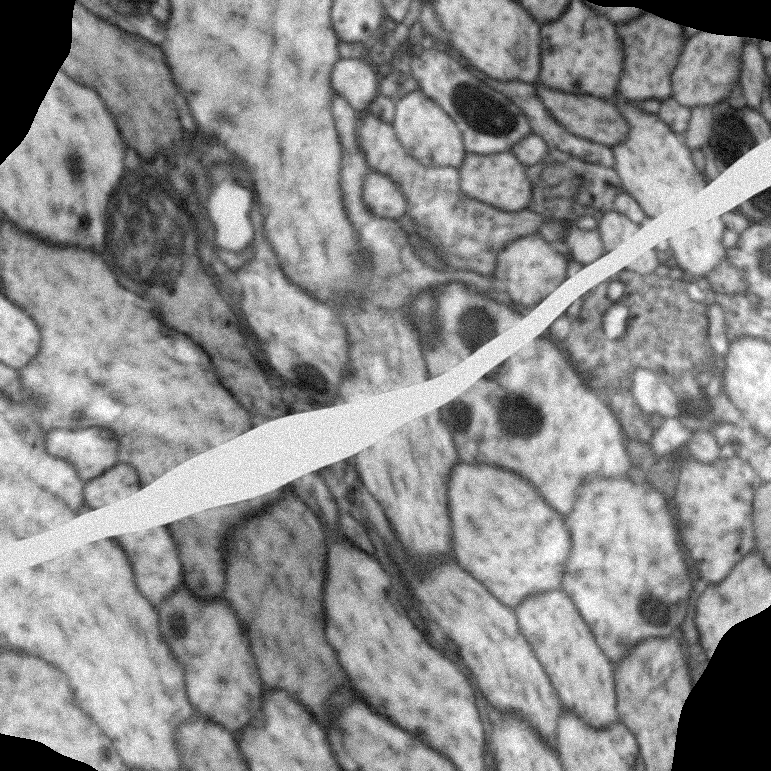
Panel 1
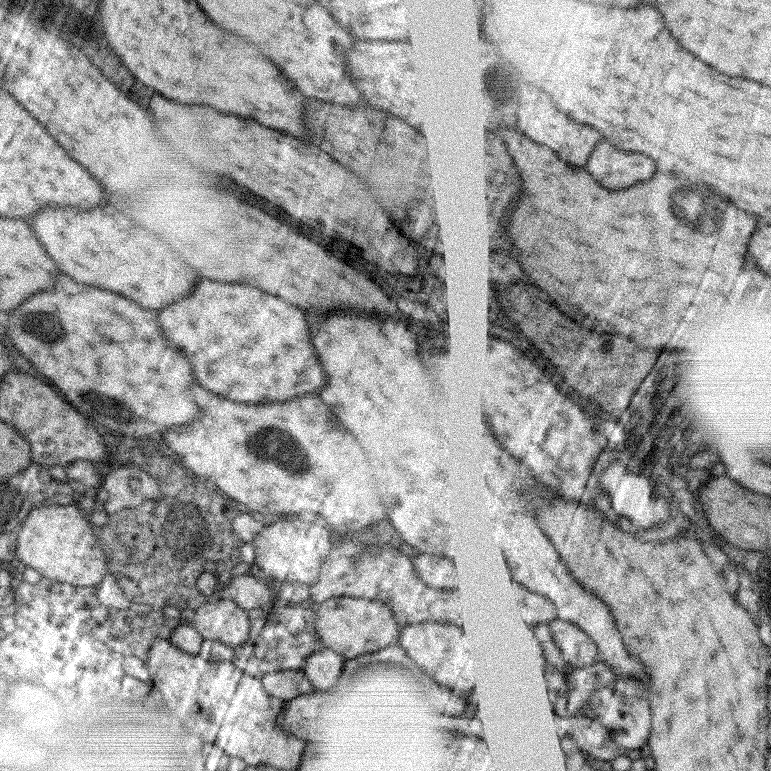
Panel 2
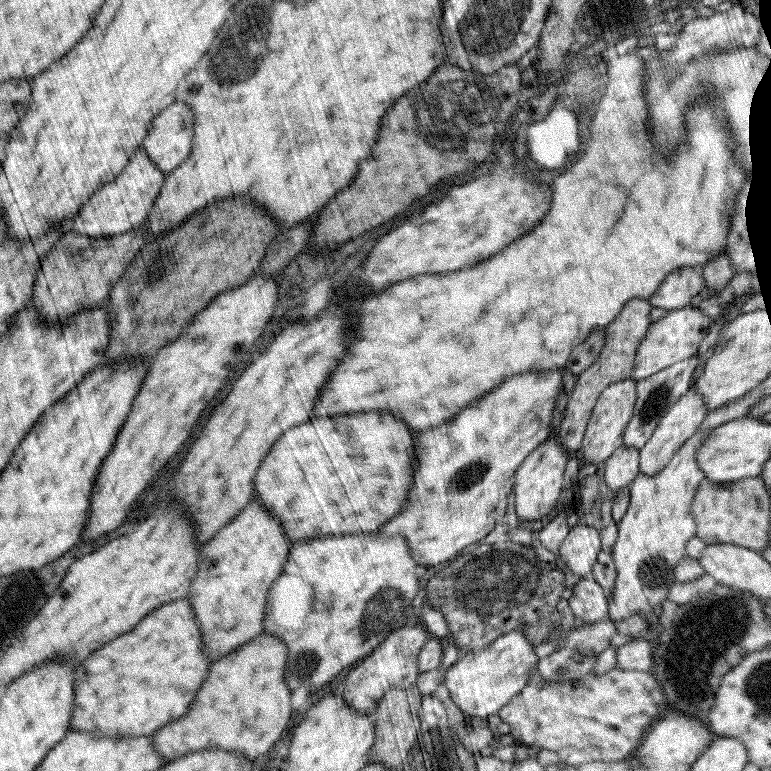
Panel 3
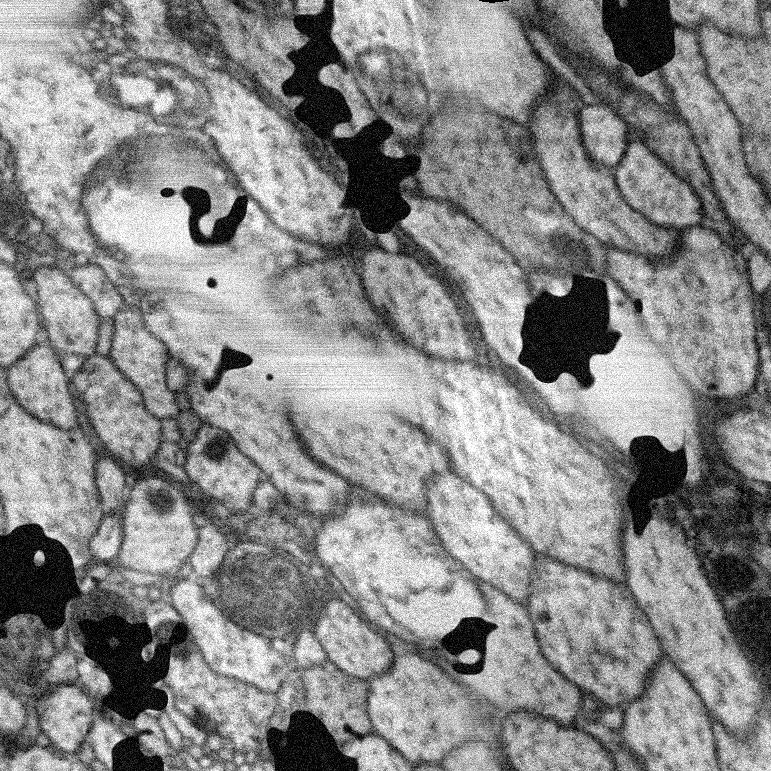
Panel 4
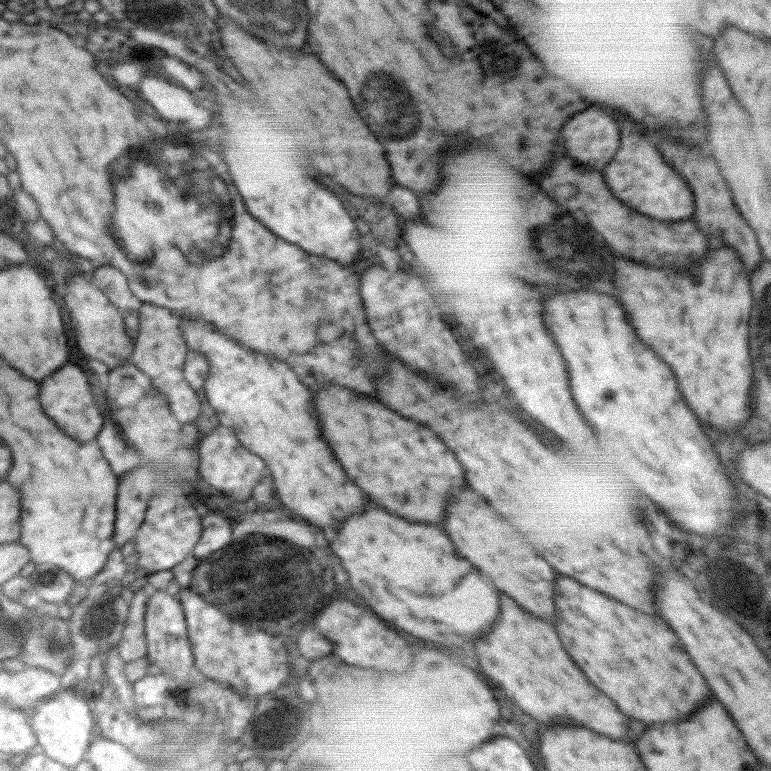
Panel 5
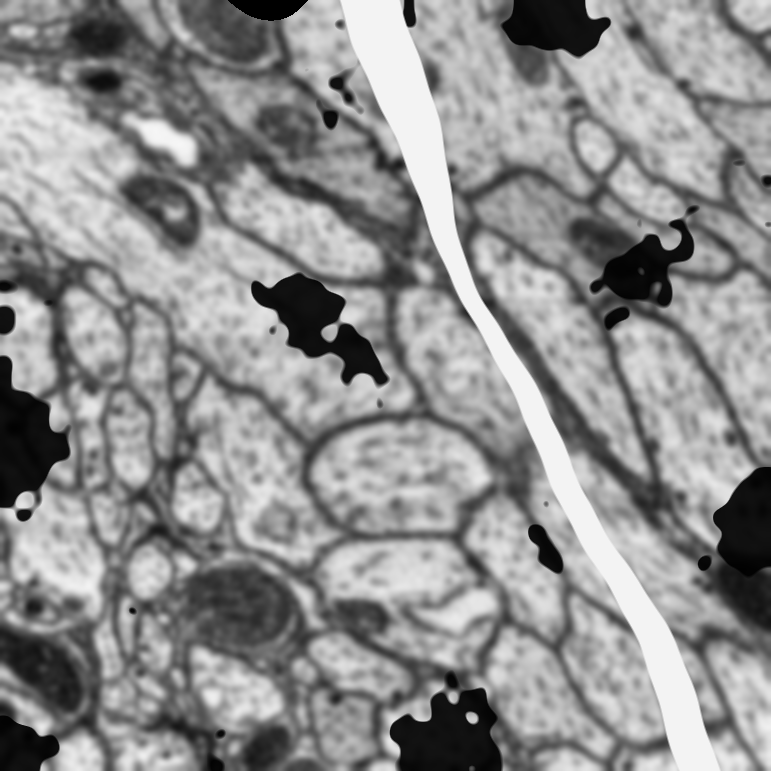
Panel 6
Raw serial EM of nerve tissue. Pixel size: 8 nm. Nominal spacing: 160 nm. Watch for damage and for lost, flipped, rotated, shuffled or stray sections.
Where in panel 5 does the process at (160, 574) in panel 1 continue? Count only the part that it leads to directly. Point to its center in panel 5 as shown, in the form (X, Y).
(638, 177)

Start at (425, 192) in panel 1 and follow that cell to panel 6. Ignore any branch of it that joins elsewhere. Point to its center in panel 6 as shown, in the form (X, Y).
(149, 367)

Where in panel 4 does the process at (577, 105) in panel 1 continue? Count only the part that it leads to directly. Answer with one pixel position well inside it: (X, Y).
(39, 381)

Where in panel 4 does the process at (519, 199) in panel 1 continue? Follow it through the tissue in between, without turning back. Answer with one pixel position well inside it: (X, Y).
(115, 405)

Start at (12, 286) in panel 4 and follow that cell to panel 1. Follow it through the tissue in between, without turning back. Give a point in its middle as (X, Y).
(493, 35)

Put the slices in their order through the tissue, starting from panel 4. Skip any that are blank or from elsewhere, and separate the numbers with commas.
4, 5, 6, 3, 2, 1

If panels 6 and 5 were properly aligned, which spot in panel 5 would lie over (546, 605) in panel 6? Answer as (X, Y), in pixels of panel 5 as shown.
(554, 606)

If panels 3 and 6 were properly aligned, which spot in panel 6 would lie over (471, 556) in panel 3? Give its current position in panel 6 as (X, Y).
(265, 575)

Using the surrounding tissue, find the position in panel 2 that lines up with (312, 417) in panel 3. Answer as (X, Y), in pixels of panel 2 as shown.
(328, 334)

